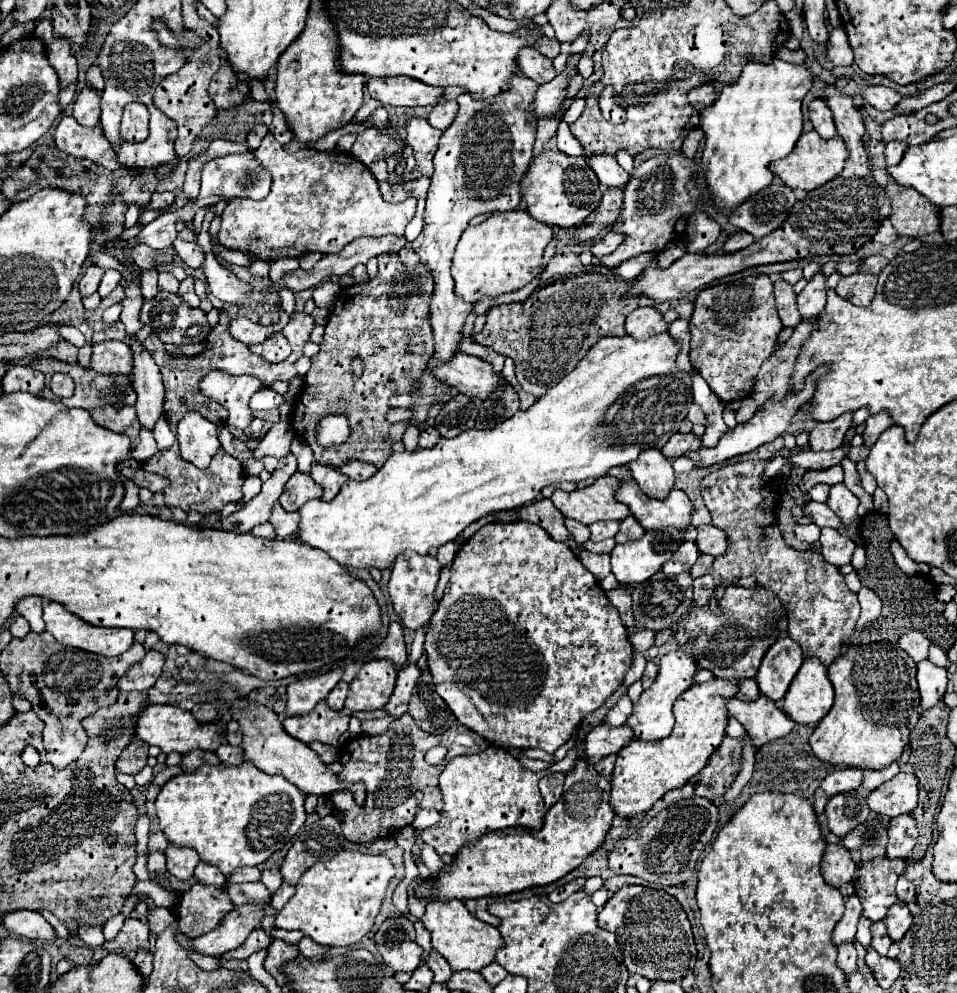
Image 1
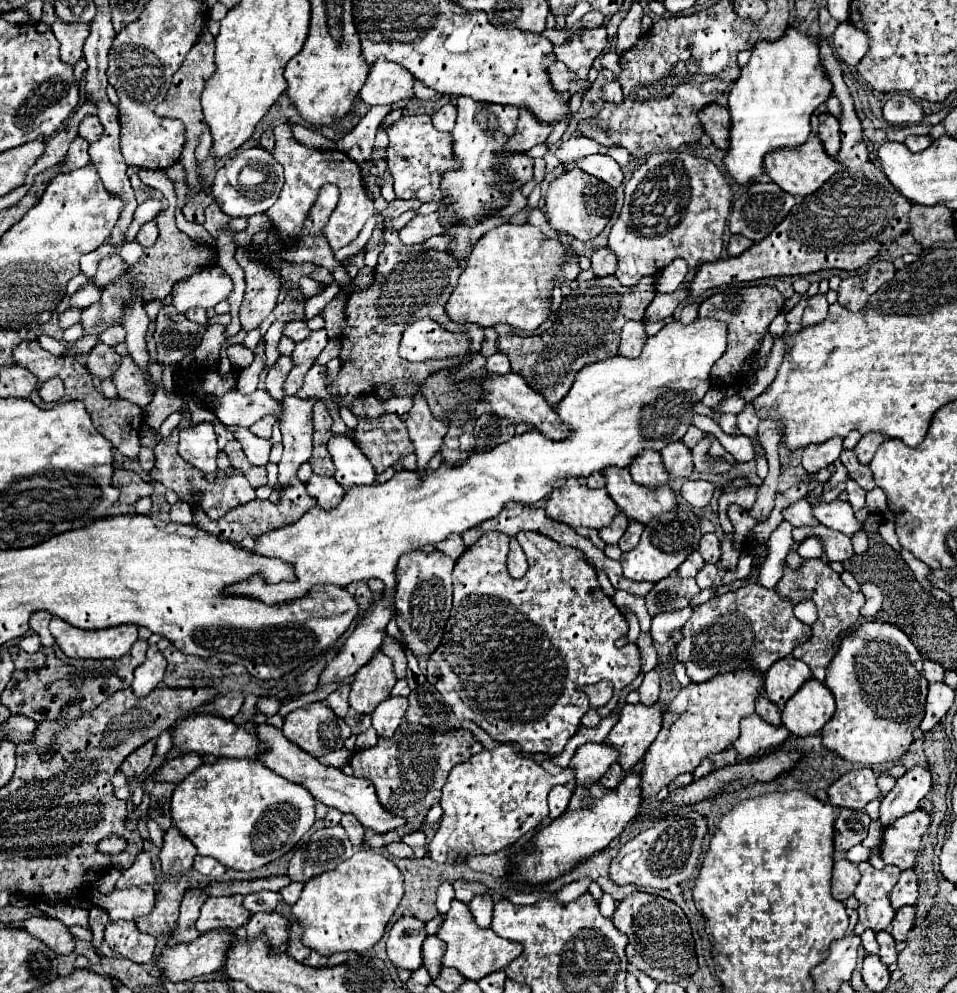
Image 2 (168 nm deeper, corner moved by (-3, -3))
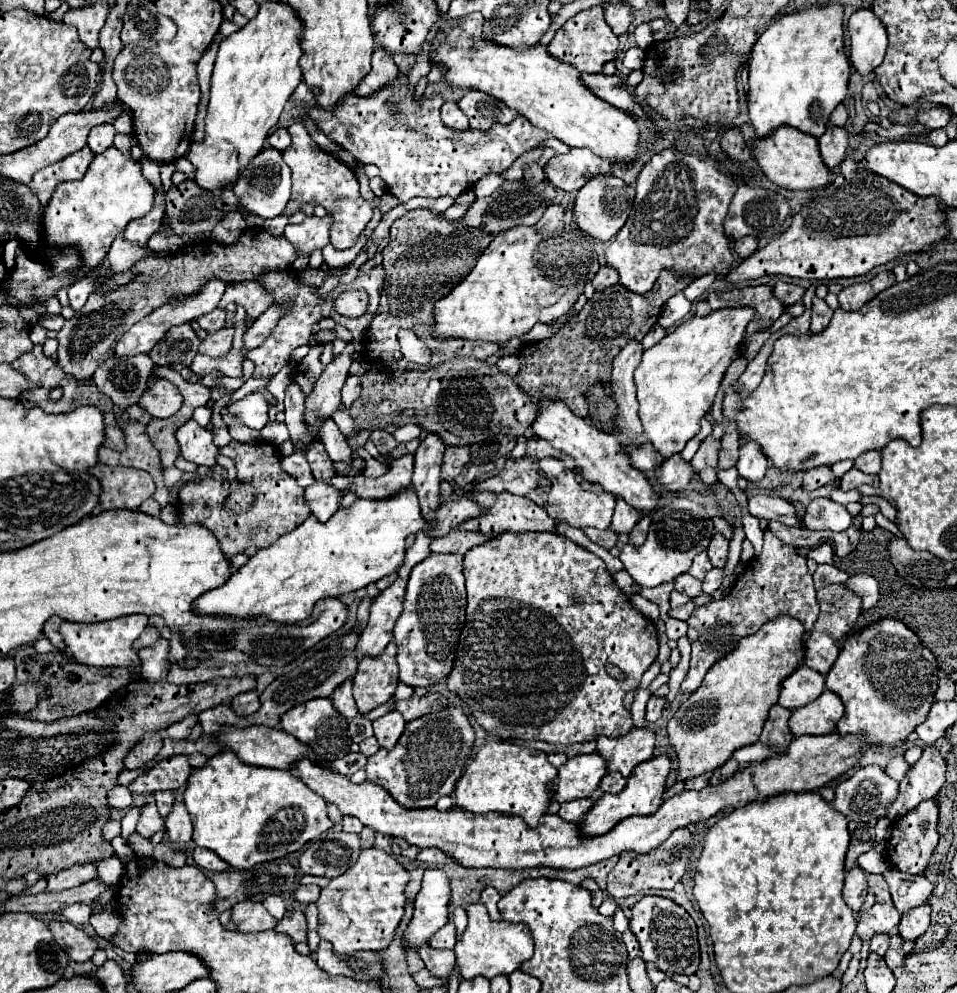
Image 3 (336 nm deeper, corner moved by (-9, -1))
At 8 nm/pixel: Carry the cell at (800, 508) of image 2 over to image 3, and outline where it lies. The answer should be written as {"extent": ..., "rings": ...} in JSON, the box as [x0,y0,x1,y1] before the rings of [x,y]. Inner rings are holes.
{"extent":[749,495,803,527],"rings":[[[769,495],[749,497],[749,513],[753,517],[759,517],[759,519],[781,521],[783,525],[789,525],[789,527],[801,527],[803,525],[803,521],[795,513],[793,505],[785,499],[779,499],[779,497],[769,497]]]}

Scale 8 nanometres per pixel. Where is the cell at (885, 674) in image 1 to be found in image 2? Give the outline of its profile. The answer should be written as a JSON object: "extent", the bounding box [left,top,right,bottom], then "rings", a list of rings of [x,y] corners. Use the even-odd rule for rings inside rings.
{"extent":[821,621,929,765],"rings":[[[867,621],[849,635],[843,637],[833,663],[827,667],[825,677],[827,689],[831,689],[837,711],[831,721],[825,723],[821,737],[823,745],[835,751],[839,757],[851,763],[863,765],[881,765],[885,761],[895,761],[903,757],[913,743],[913,731],[919,727],[925,709],[925,697],[929,683],[923,677],[923,657],[919,649],[911,643],[911,639],[895,625],[891,629],[885,623]]]}

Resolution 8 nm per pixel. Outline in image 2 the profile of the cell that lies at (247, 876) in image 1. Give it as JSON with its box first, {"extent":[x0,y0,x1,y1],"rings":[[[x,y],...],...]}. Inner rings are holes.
{"extent":[115,851,155,889],"rings":[[[147,851],[139,853],[135,863],[121,875],[121,879],[115,883],[117,889],[129,889],[133,885],[145,885],[145,883],[155,883],[155,867],[151,863],[151,857]]]}

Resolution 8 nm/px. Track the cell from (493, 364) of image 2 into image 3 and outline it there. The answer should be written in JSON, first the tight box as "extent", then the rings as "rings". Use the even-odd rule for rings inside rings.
{"extent":[497,355,519,375],"rings":[[[505,355],[505,357],[501,357],[499,361],[497,361],[497,367],[499,367],[499,371],[505,371],[507,375],[515,375],[517,371],[519,371],[519,357],[517,355]]]}

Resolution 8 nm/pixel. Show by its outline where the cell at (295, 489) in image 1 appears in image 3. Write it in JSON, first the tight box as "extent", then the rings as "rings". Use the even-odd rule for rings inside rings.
{"extent":[179,441,311,557],"rings":[[[231,441],[229,445],[221,447],[221,453],[231,457],[237,465],[237,481],[239,483],[253,483],[257,491],[257,501],[247,513],[229,515],[223,511],[223,499],[227,493],[223,493],[223,477],[219,473],[213,473],[213,477],[201,477],[199,483],[187,481],[179,491],[181,501],[181,515],[179,521],[183,525],[187,523],[199,523],[205,525],[213,535],[221,541],[221,549],[227,557],[233,557],[235,553],[247,553],[253,555],[259,547],[271,545],[279,535],[295,529],[299,523],[303,523],[311,511],[309,503],[305,499],[305,489],[297,485],[297,479],[289,473],[283,473],[279,467],[279,451],[271,443],[257,441],[257,443],[239,443]]]}

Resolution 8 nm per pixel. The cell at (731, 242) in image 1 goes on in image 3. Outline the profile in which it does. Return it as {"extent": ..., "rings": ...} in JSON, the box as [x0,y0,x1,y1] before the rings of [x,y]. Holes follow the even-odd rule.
{"extent":[735,237,759,259],"rings":[[[743,237],[743,239],[737,239],[737,241],[735,241],[735,251],[737,251],[737,255],[739,255],[741,259],[749,257],[757,247],[759,247],[759,243],[753,241],[751,237]]]}

